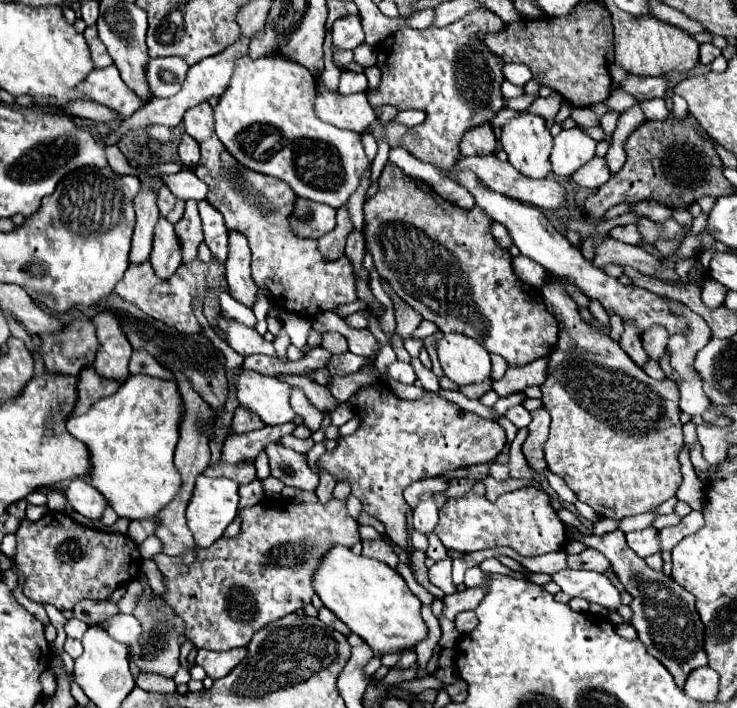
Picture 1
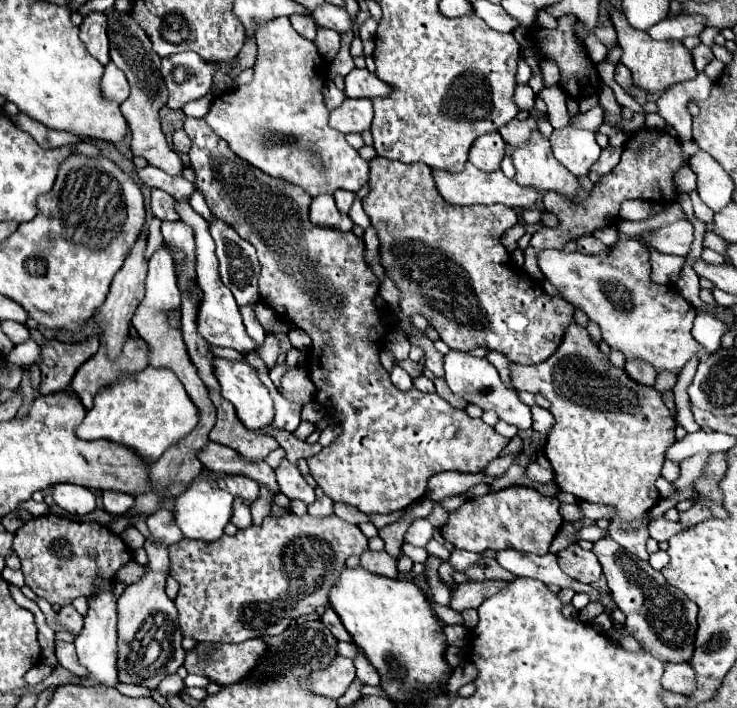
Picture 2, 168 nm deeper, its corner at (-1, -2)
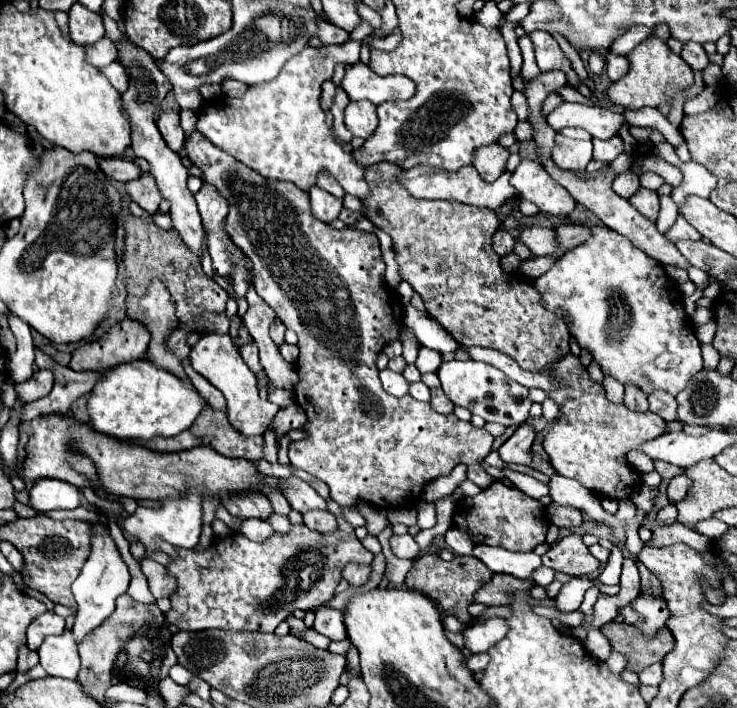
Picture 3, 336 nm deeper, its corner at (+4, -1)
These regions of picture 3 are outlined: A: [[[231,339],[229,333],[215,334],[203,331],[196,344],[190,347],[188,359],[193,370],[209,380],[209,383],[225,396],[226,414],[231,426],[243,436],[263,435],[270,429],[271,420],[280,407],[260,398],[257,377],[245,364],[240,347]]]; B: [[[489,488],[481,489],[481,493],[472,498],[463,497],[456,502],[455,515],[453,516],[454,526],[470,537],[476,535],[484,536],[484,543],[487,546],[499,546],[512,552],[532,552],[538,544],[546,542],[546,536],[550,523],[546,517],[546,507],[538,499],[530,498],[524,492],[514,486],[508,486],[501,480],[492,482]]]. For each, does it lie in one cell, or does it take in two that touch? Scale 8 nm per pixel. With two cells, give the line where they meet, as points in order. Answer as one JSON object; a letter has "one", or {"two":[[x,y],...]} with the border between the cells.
{"A":"one","B":"one"}

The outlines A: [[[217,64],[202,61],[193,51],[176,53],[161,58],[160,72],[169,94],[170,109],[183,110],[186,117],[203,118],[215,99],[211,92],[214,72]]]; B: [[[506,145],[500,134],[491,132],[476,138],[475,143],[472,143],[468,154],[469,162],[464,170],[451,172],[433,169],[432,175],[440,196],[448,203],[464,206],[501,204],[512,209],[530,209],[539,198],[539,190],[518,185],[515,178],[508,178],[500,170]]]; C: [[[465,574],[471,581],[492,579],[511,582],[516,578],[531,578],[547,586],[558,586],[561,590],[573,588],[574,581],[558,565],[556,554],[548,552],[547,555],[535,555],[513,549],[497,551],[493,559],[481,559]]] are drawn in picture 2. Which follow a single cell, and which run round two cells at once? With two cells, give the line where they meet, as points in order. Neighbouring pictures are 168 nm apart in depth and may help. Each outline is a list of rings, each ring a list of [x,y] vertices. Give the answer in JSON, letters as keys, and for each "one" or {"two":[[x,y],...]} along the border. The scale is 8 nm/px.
{"A":{"two":[[210,92],[208,91],[198,98],[193,98],[183,109]]},"B":{"two":[[469,162],[481,170],[499,169]]},"C":{"two":[[495,557],[495,560],[501,566],[517,577]]}}

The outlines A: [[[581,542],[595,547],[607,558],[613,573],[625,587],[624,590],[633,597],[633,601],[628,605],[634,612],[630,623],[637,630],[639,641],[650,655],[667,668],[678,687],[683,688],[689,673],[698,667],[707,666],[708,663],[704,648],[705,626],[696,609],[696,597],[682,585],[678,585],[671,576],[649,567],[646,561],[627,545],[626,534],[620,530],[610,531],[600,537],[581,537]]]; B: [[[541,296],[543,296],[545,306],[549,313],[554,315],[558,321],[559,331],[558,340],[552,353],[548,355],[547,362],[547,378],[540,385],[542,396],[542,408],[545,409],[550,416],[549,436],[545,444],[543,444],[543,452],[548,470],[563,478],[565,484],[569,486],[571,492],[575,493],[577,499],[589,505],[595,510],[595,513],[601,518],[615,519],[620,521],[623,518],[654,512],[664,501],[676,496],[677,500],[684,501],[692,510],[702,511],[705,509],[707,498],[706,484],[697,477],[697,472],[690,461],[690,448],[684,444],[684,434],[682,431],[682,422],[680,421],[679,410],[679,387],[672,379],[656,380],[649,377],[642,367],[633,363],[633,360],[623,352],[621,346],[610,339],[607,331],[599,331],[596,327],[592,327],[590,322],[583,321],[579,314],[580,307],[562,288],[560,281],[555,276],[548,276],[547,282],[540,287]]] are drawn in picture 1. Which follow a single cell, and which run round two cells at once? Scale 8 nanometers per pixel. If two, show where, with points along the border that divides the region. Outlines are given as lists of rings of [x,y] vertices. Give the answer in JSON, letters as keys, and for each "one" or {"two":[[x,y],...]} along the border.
{"A":"one","B":{"two":[[684,444],[677,453],[681,479],[675,491],[676,495]]}}

